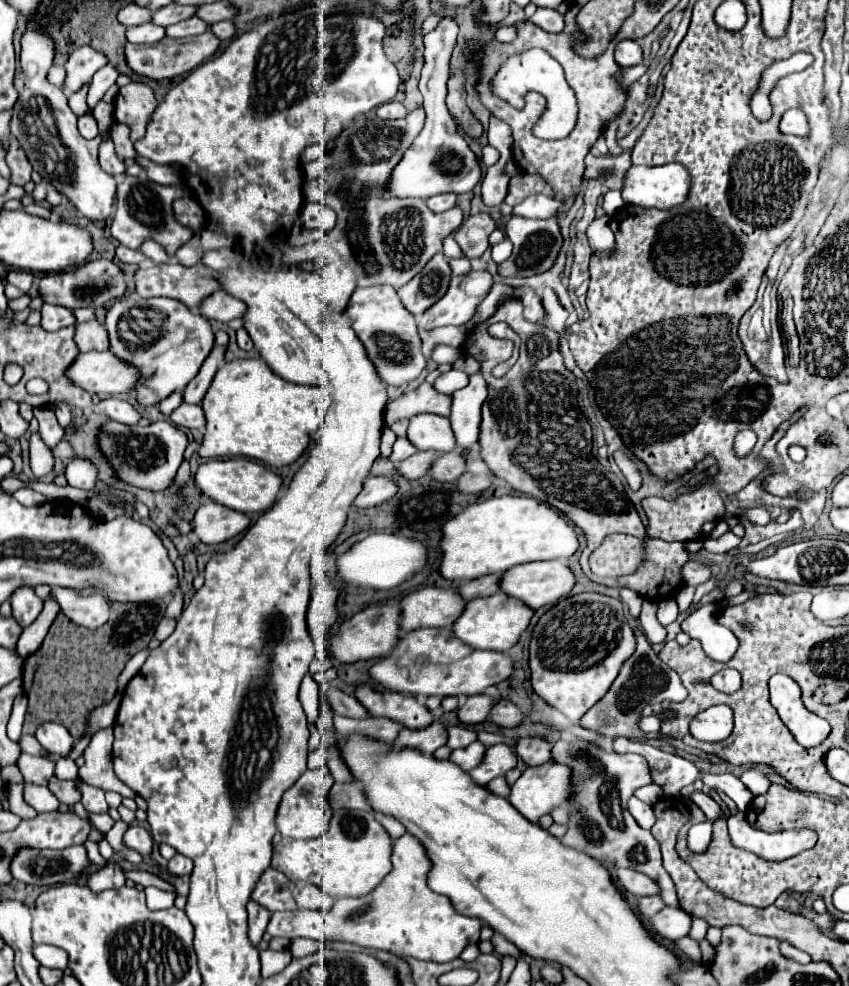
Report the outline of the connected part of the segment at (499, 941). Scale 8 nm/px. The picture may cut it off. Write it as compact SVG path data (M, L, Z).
M495 932L495 936L493 936L491 942L495 946L495 954L511 954L511 956L517 956L517 958L525 956L523 952L519 952L519 948L515 944L507 942L507 938L503 938L503 934L499 934L499 932Z

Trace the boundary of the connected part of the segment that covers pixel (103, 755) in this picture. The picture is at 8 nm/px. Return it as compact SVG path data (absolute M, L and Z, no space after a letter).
M113 728L99 730L93 738L91 744L85 750L85 766L79 768L79 778L87 782L89 786L97 786L101 790L111 790L121 794L123 798L135 798L137 794L119 782L119 778L113 772L113 762L111 762L111 744L113 744Z

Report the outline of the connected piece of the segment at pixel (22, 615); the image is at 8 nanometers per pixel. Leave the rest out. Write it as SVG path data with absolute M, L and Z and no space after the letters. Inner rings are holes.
M21 586L19 590L15 590L15 594L11 594L9 602L13 606L13 618L23 628L29 626L43 608L43 600L35 594L35 590L31 586Z

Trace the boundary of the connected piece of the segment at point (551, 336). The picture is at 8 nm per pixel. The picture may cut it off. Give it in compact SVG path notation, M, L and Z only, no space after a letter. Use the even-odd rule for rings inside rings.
M509 298L509 302L501 304L487 322L481 322L469 334L473 334L473 342L465 348L465 354L479 360L489 388L479 434L481 458L491 472L497 478L503 478L513 490L533 496L539 502L547 502L583 530L587 548L579 562L587 578L593 580L587 558L603 538L611 532L645 536L645 526L641 524L635 506L625 496L619 478L603 468L591 454L591 426L579 410L575 376L563 364L555 332L527 322L521 312L521 300ZM495 322L507 322L521 336L521 356L503 378L491 376L495 364L489 356L487 328Z

